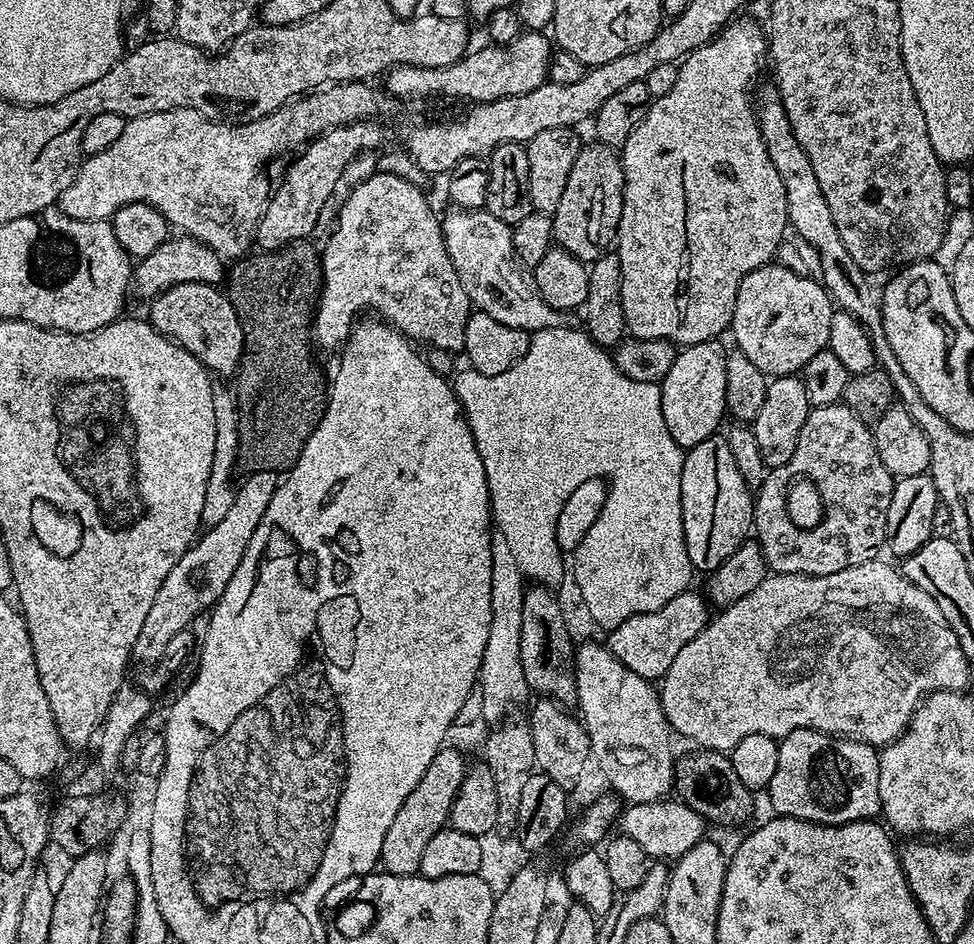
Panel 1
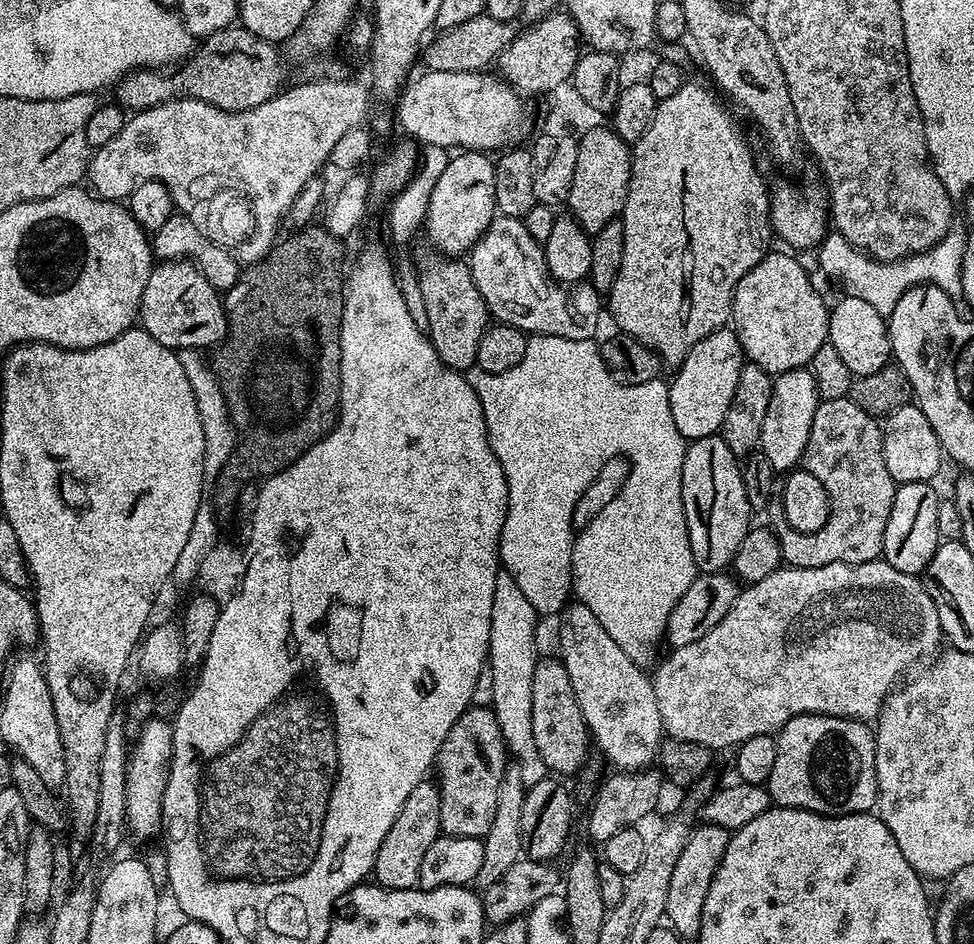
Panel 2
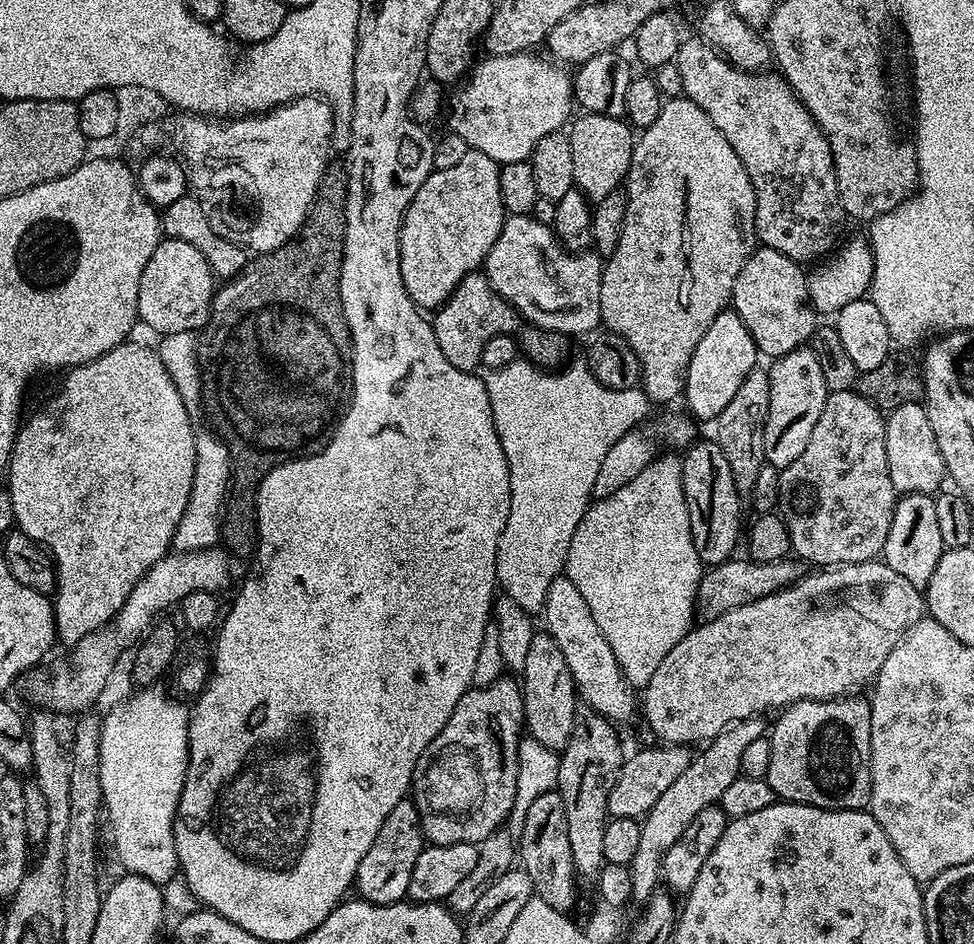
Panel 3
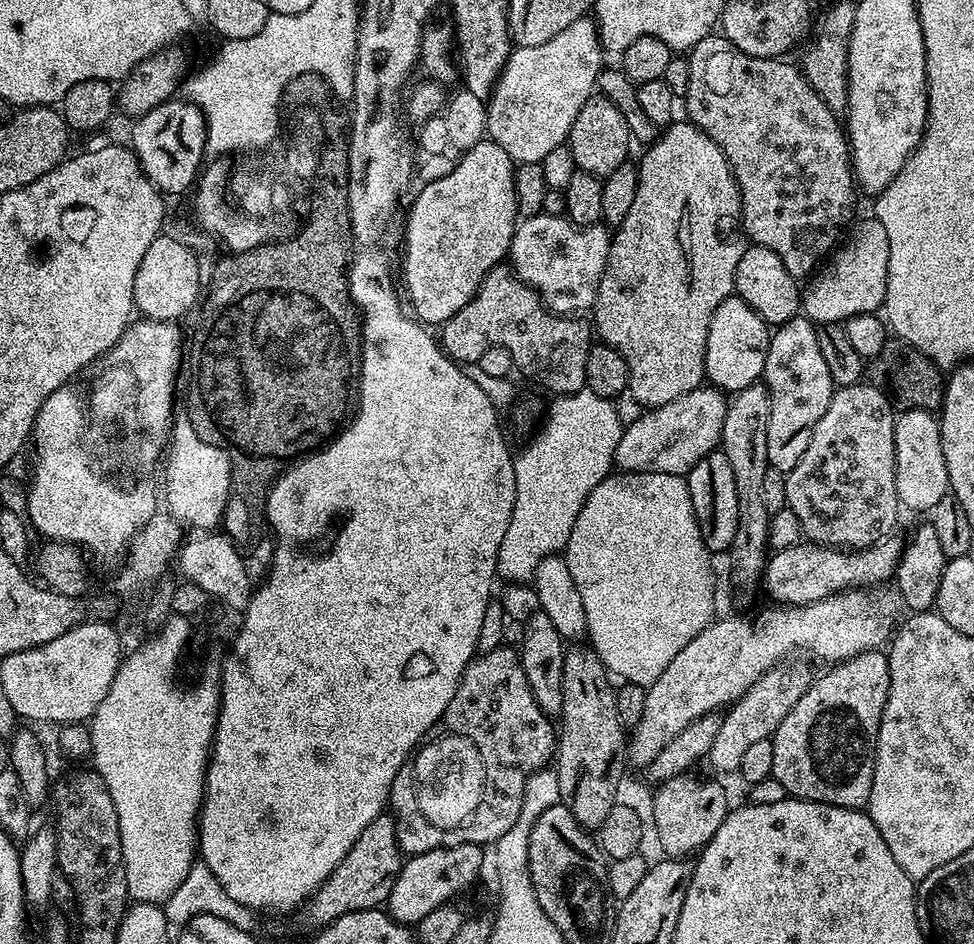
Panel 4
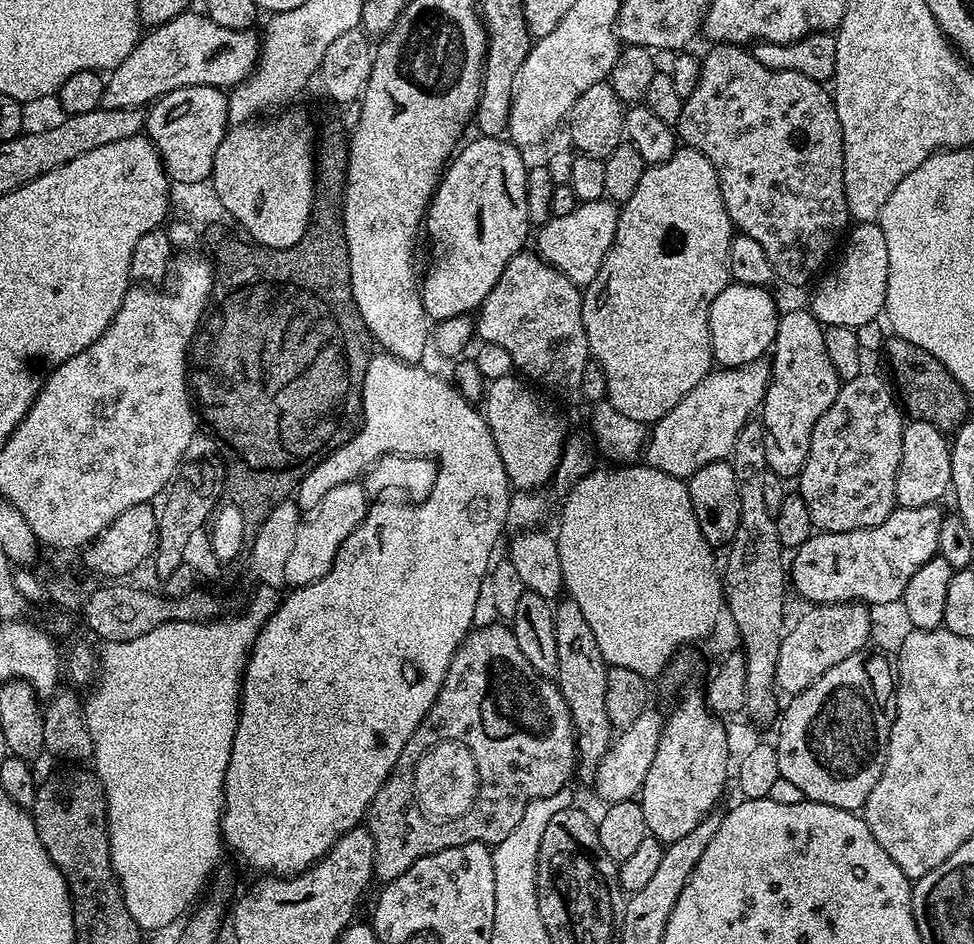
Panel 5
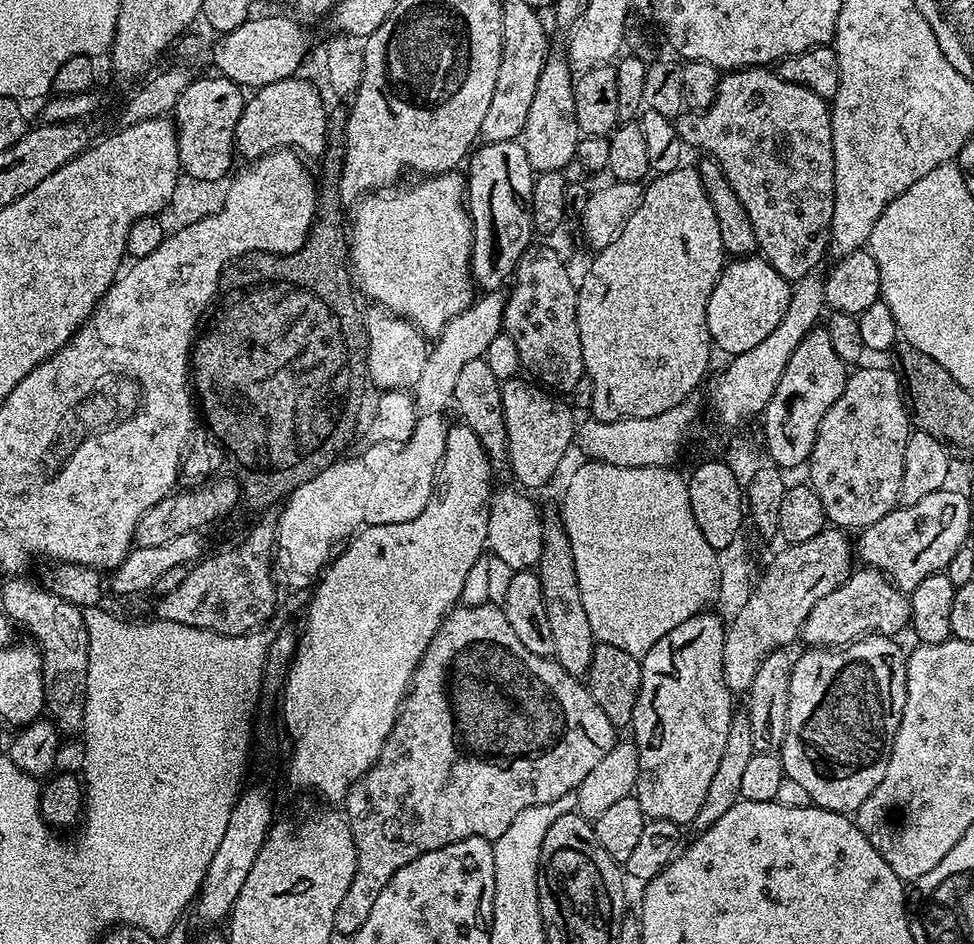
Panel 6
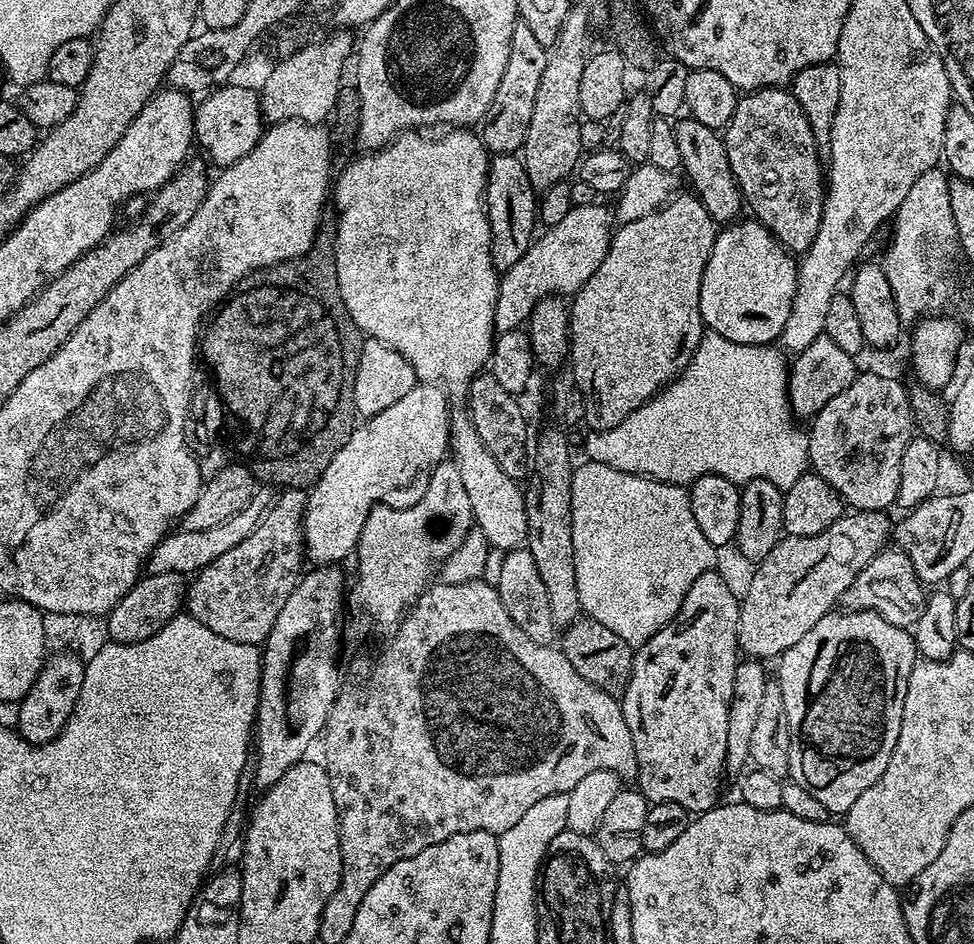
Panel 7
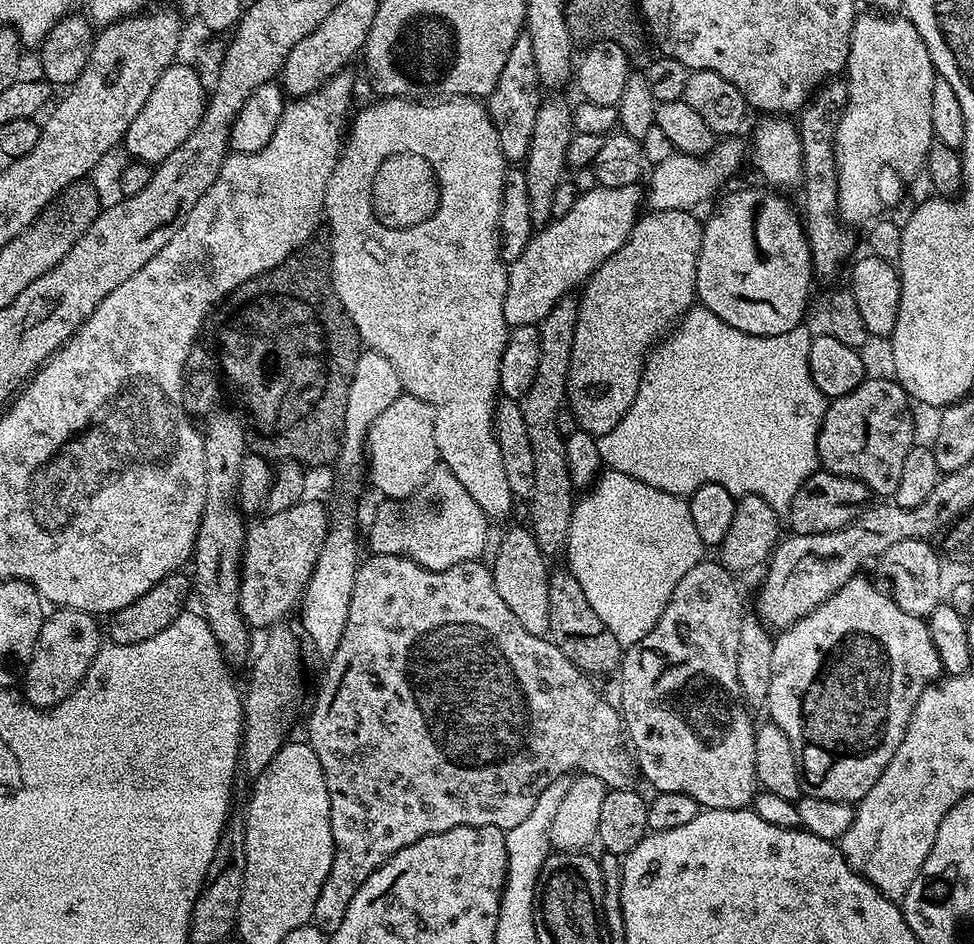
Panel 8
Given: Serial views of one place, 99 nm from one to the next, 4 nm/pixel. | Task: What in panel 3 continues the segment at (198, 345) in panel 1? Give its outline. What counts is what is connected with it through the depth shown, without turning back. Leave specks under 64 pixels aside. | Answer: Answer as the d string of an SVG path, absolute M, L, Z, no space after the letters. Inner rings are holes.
M161 239L139 279L137 317L158 336L199 331L208 322L214 282L214 273L196 246L181 239Z

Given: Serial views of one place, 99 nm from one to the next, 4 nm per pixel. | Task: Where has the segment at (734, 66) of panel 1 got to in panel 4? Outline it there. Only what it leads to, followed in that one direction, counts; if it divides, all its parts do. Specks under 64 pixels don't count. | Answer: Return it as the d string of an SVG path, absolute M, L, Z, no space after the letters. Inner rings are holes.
M691 122L670 124L657 135L651 144L647 145L645 152L648 153L638 160L640 174L638 194L634 194L634 203L630 206L630 214L626 214L626 222L619 224L612 236L612 245L608 251L606 266L598 286L596 302L590 309L590 316L594 321L595 335L625 360L628 367L627 391L632 392L633 398L641 404L641 409L651 410L658 406L666 406L666 402L674 402L682 398L682 394L690 394L690 390L699 388L705 383L704 359L706 358L706 338L710 330L710 318L719 304L727 296L733 295L738 261L742 259L746 237L744 221L740 214L740 191L736 185L736 179L722 150L718 150L718 146L705 132L695 128Z

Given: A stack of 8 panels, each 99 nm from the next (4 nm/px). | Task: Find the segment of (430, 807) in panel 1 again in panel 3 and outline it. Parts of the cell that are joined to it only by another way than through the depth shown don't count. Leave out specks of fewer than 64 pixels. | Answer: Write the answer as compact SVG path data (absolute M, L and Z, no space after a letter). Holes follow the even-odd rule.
M405 798L394 806L394 810L390 810L386 822L382 822L382 830L378 830L378 838L374 838L374 846L366 850L366 858L358 864L354 888L360 891L357 892L359 899L369 900L371 904L401 903L407 897L418 854L422 854L425 846L424 830L416 805Z

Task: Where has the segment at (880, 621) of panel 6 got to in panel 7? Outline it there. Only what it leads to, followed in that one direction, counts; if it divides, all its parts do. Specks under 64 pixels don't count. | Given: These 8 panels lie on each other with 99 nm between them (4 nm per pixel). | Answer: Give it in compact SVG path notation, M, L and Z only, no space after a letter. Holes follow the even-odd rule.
M902 550L895 551L879 552L844 591L842 604L848 610L877 612L879 616L886 618L886 622L899 628L911 629L918 622L918 618L922 618L926 588L920 583L908 555Z

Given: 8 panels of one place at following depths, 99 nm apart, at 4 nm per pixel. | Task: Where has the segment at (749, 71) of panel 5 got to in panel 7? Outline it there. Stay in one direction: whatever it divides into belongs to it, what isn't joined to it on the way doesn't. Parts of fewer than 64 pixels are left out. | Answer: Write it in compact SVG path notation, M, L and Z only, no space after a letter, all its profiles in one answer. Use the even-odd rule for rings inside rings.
M784 86L779 88L758 88L754 92L744 92L737 99L734 118L730 118L730 122L722 130L722 135L726 146L726 158L730 158L730 170L736 179L736 187L739 188L740 195L746 201L747 207L748 204L752 207L751 215L759 220L765 228L769 228L772 235L780 241L781 246L787 248L789 252L793 254L807 252L808 247L814 242L814 238L818 234L818 226L822 222L822 210L824 209L824 197L826 195L826 176L822 171L822 160L820 164L821 149L816 147L814 130L810 130L810 122L802 110L802 106L798 106L798 98L794 98L791 91Z

